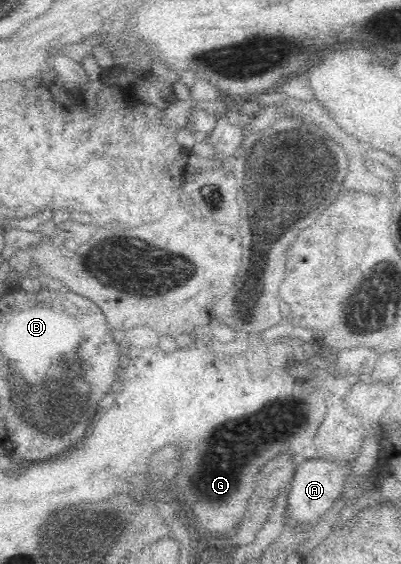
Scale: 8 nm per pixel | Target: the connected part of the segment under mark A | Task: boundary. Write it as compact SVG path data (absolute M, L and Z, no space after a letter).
M306 460L302 462L291 478L288 488L288 507L286 508L287 523L296 525L320 522L332 508L334 502L345 493L344 484L352 474L352 466L342 466L340 462L326 462L326 460Z

